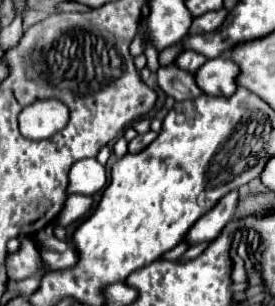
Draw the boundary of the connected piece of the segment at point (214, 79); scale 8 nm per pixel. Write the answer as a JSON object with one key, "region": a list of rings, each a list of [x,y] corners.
{"region":[[[226,57],[208,59],[196,73],[194,79],[202,93],[210,97],[230,97],[236,91],[238,65]]]}

